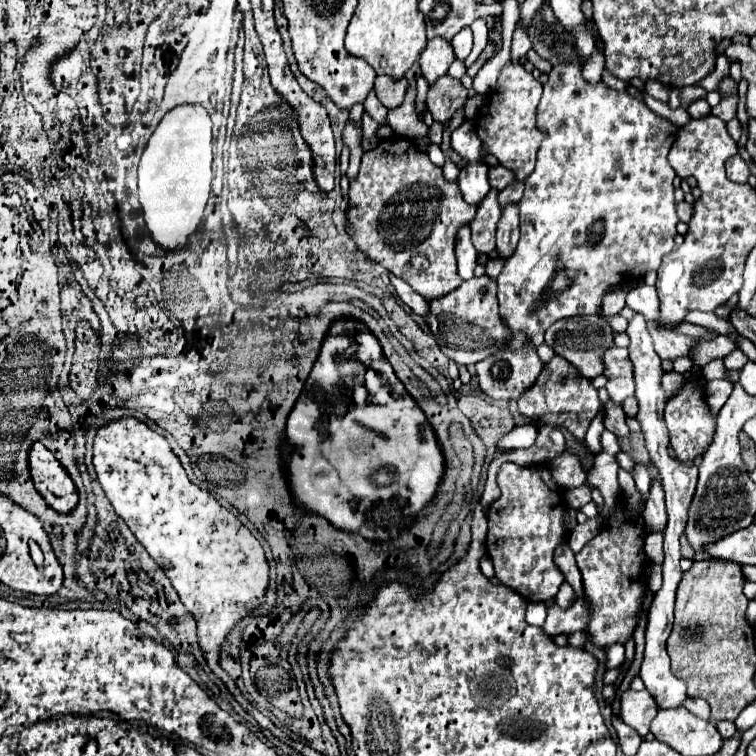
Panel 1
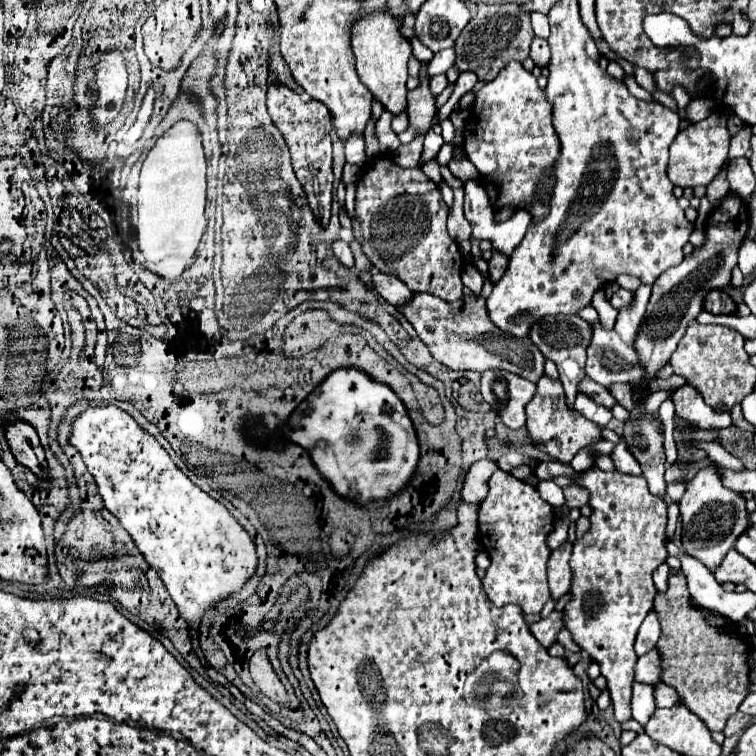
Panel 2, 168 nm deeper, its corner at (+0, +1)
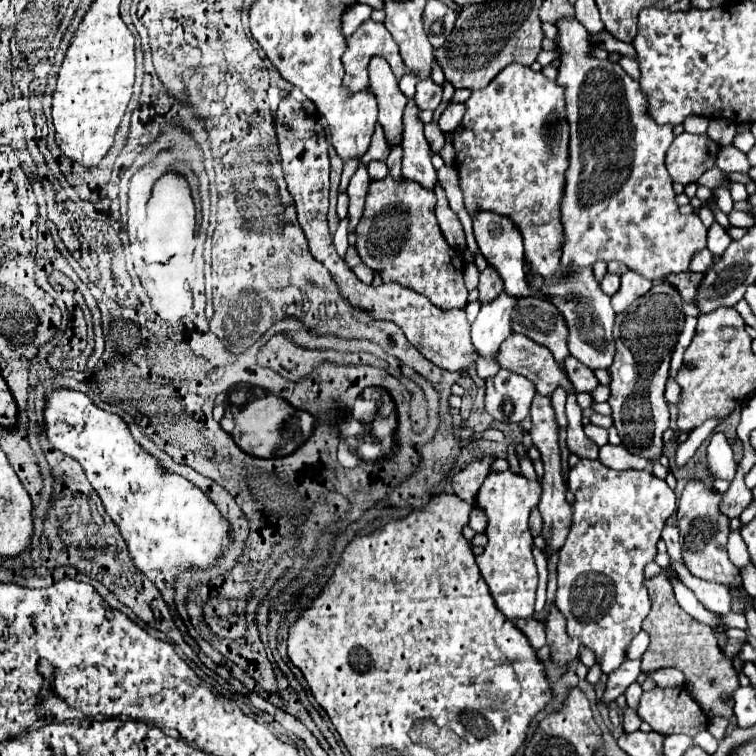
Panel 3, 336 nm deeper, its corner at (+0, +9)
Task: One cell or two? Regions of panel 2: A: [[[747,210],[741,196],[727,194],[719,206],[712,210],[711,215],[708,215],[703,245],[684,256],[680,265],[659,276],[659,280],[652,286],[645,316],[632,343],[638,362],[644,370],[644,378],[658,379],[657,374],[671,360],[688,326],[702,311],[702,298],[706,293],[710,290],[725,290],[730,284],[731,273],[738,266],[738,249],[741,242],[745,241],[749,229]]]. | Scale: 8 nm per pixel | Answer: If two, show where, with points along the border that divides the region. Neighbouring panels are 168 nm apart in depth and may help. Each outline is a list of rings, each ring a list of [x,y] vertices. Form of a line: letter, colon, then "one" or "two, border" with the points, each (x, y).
A: one

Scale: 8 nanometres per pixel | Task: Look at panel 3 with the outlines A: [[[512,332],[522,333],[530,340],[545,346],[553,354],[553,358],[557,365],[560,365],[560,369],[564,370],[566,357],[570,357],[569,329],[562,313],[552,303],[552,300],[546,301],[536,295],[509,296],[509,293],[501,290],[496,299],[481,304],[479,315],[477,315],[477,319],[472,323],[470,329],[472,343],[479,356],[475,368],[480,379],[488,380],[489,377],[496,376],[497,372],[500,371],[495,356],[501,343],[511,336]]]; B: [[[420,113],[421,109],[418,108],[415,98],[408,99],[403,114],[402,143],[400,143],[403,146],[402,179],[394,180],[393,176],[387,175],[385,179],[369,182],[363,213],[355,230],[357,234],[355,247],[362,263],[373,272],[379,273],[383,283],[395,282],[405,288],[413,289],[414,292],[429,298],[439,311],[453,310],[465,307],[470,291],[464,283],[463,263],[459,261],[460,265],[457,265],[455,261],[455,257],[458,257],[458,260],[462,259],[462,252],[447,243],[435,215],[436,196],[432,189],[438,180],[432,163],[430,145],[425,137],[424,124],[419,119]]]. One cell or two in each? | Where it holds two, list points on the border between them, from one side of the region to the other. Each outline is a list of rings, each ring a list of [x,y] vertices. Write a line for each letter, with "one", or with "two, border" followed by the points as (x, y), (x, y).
A: two, border (524, 298), (517, 303), (516, 308), (511, 313), (512, 331)
B: two, border (402, 177), (417, 181), (431, 190)

